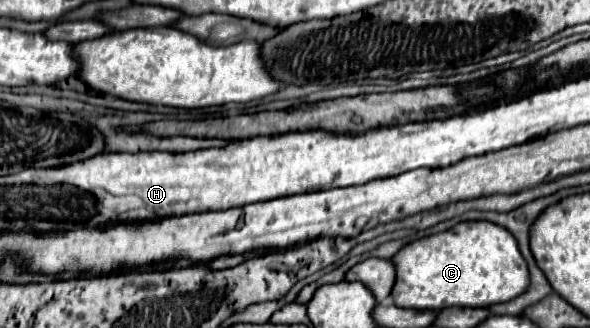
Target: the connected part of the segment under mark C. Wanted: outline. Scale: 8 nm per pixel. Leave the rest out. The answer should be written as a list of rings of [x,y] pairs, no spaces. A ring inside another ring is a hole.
[[[459,222],[451,230],[405,244],[393,258],[395,284],[391,296],[399,308],[441,310],[449,306],[487,308],[527,290],[527,264],[515,238],[491,222]]]

